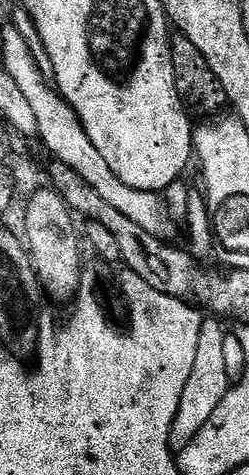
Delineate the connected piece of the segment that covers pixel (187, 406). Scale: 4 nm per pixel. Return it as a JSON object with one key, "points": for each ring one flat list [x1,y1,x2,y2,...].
{"points":[[206,318,196,336,193,371,186,382,185,391,179,398,178,414,171,425,168,446,172,452,179,454,194,440,194,436,201,431,202,425,213,416,218,405,225,399,226,392,231,389,232,383,227,375,223,353,226,330,216,318]]}

